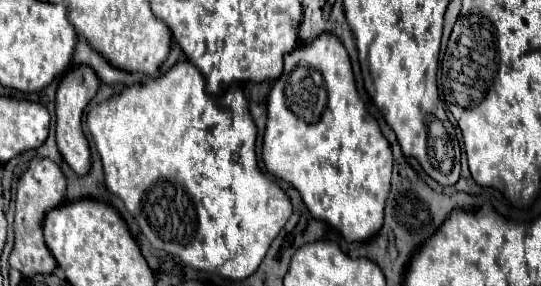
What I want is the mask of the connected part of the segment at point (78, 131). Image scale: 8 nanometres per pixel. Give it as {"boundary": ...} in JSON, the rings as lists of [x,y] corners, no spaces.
{"boundary":[[[78,65],[78,67],[70,67],[68,73],[64,73],[56,89],[56,143],[66,163],[78,175],[86,175],[90,169],[90,149],[82,131],[82,113],[84,113],[84,107],[90,103],[90,99],[96,95],[98,85],[100,85],[100,79],[94,73],[94,69],[88,65]]]}

